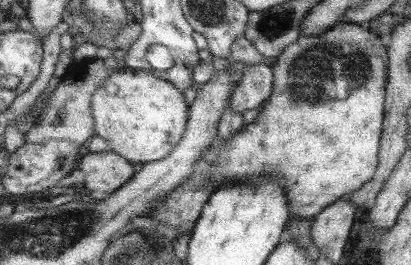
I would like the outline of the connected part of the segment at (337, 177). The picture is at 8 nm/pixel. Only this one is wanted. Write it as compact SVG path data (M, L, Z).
M335 24L325 33L314 36L299 36L295 42L289 44L279 56L276 57L273 67L273 89L270 96L261 104L261 112L254 122L243 124L240 131L231 137L229 141L223 143L223 139L215 139L213 147L205 153L205 159L198 164L196 173L177 190L174 190L164 198L158 198L154 202L154 210L148 214L147 217L154 219L161 224L169 226L173 230L173 240L184 232L189 232L195 228L199 217L202 216L203 207L210 200L209 196L214 193L214 190L223 183L236 181L239 177L246 177L251 173L257 172L277 172L279 176L273 178L287 190L287 198L291 198L291 212L293 215L313 218L321 209L325 209L331 203L338 200L339 197L346 197L356 191L361 185L365 185L367 181L371 180L375 172L375 166L378 166L378 150L379 150L379 136L382 136L382 122L385 120L383 114L383 96L386 96L385 78L389 77L389 66L387 65L387 58L385 58L385 48L381 46L379 38L372 32L363 30L359 25L355 24Z

